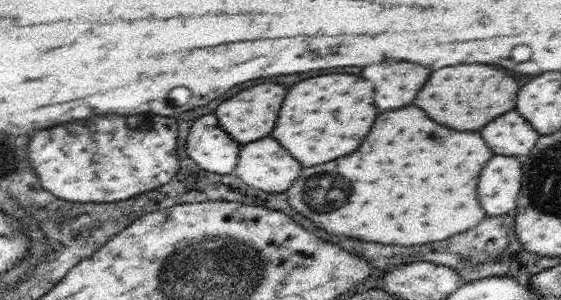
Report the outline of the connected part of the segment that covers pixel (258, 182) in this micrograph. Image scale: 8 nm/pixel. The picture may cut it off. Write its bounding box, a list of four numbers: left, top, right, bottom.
[234,137,302,193]

